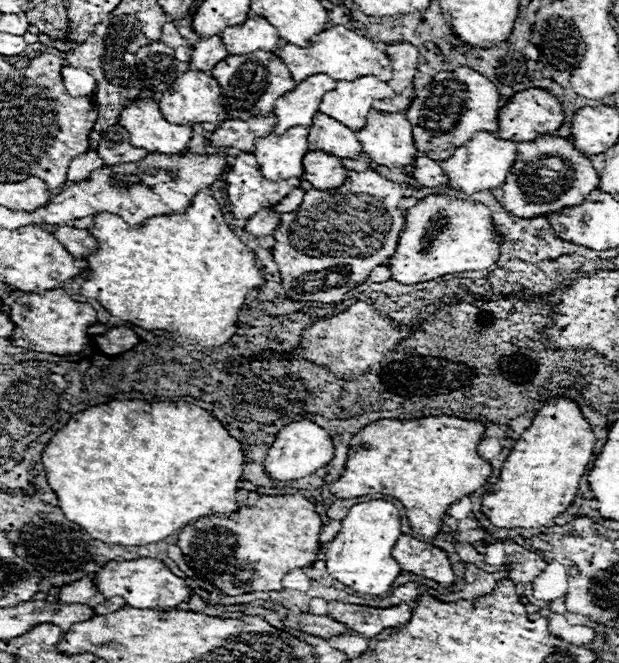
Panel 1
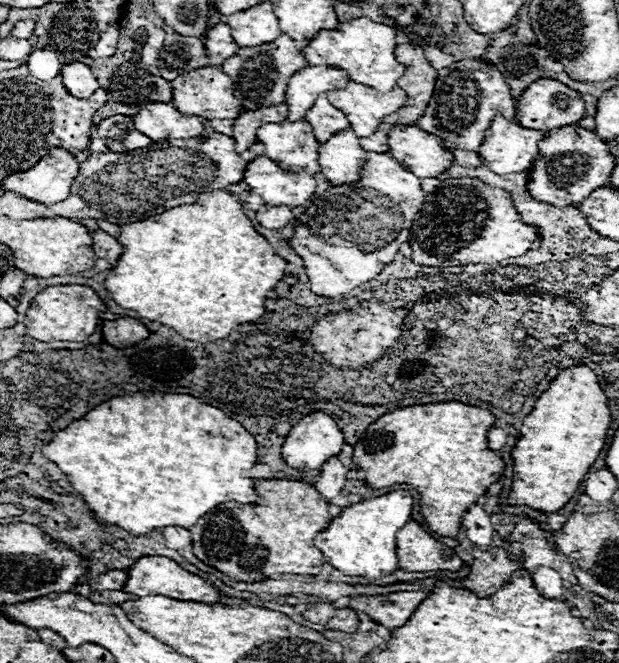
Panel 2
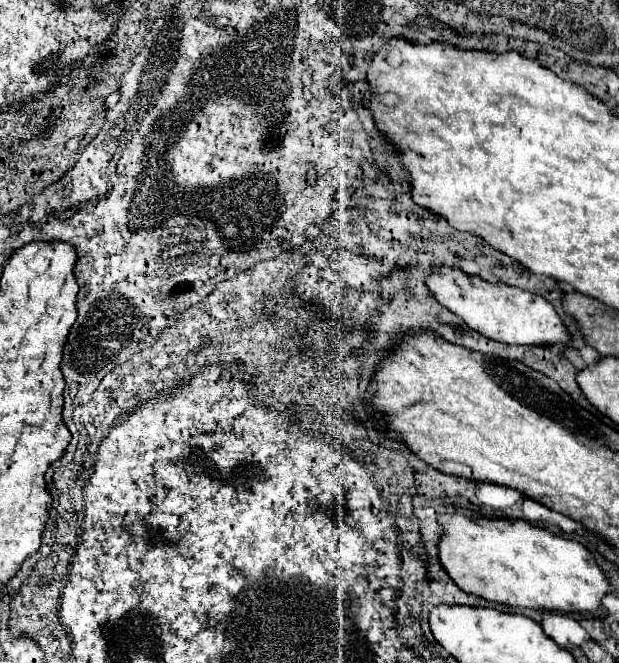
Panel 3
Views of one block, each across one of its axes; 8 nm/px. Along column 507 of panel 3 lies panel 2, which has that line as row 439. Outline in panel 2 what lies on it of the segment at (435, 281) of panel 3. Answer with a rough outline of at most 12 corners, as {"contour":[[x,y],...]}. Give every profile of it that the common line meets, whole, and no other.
{"contour":[[324,412],[292,426],[280,454],[290,468],[318,470],[344,436]]}

